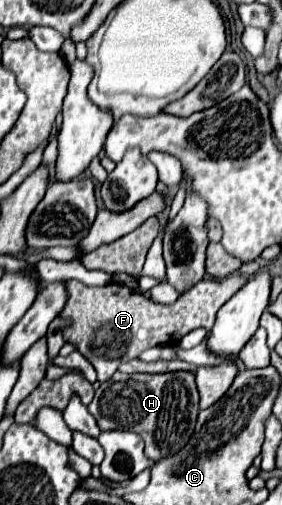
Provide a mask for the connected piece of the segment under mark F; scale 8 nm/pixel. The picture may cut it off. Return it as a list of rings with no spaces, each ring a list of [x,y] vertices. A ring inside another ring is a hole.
[[[239,273],[223,279],[203,279],[173,305],[159,305],[119,283],[87,287],[81,281],[71,279],[67,281],[67,303],[59,313],[59,317],[71,321],[71,325],[63,329],[63,337],[91,361],[99,381],[103,383],[111,379],[121,363],[139,357],[145,349],[157,345],[175,345],[197,327],[211,329],[219,307],[227,303],[245,283],[247,279]]]

